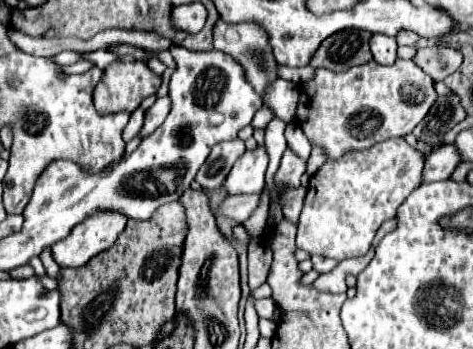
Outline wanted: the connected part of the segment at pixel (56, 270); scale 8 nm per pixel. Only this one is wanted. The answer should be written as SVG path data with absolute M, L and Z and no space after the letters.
M50 247L44 249L40 255L40 259L46 269L46 274L51 278L57 279L60 274L60 267L53 259Z

